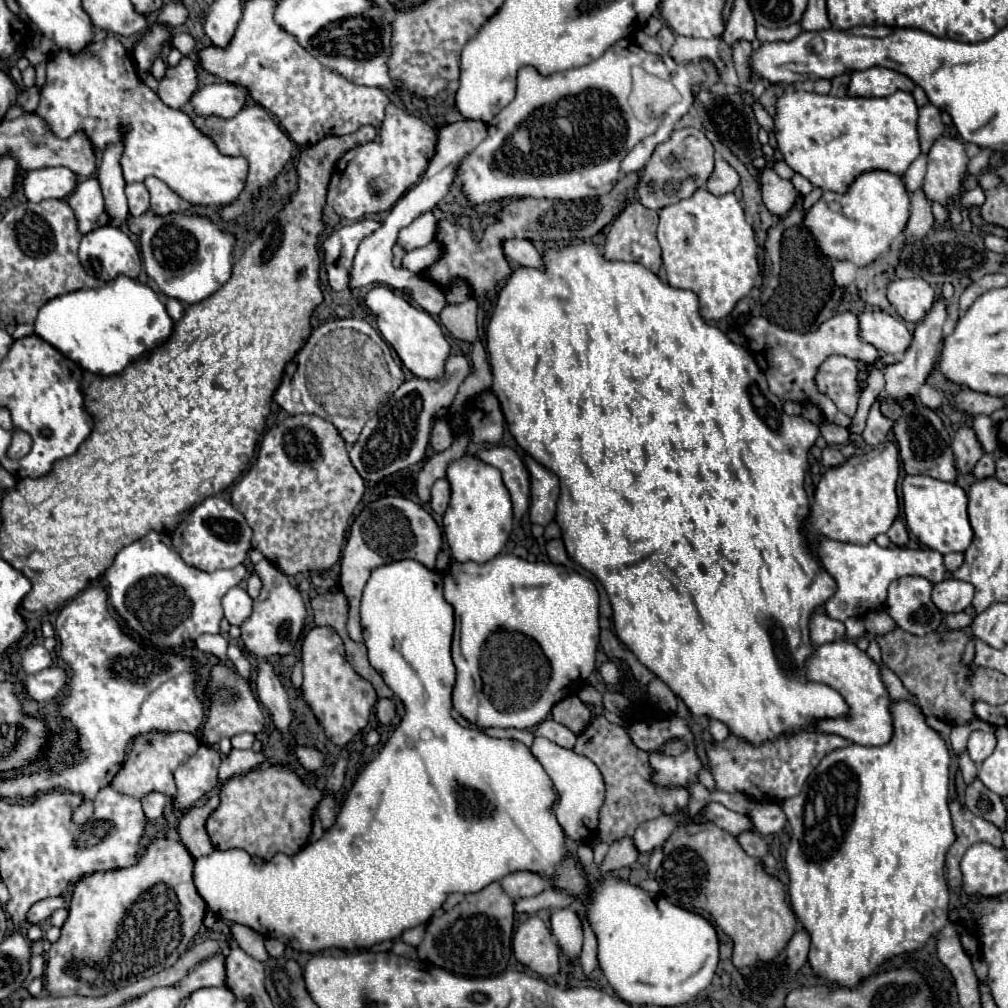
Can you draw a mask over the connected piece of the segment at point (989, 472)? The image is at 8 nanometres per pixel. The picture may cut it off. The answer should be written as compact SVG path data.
M996 450L996 452L992 452L992 454L984 454L984 456L980 458L980 462L976 464L974 472L972 472L974 478L976 478L976 480L984 480L984 478L994 476L994 460L1000 458L1000 456L1004 456L1002 450Z

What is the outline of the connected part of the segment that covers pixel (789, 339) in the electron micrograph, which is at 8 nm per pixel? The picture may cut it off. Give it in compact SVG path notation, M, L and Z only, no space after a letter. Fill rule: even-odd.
M850 312L836 314L830 320L826 320L818 330L806 332L806 334L782 330L776 324L770 324L766 318L748 318L748 322L744 324L744 334L750 342L748 350L756 358L762 372L766 374L772 394L776 394L782 402L786 402L786 400L804 402L806 398L810 398L830 422L844 426L844 428L850 424L850 418L846 414L842 414L826 394L820 394L820 390L816 390L814 378L816 378L816 370L820 368L820 364L832 354L858 358L864 364L872 364L878 360L878 356L880 356L878 350L872 344L864 342L858 332L860 332L858 316L850 314Z

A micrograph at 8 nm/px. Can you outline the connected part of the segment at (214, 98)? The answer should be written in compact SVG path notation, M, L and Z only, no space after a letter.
M218 82L204 86L200 92L192 96L194 112L202 116L222 116L232 118L246 106L248 90L244 86L232 82Z

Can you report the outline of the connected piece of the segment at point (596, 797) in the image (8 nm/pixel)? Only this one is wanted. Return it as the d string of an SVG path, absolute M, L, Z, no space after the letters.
M534 738L532 744L532 754L536 756L536 760L544 766L544 770L550 774L554 788L558 792L558 800L556 800L556 820L560 822L564 836L568 842L588 842L596 830L598 830L598 818L600 818L600 806L604 804L604 778L598 770L598 766L590 760L584 758L582 754L576 754L570 748L562 748L554 742L550 742L548 738Z

